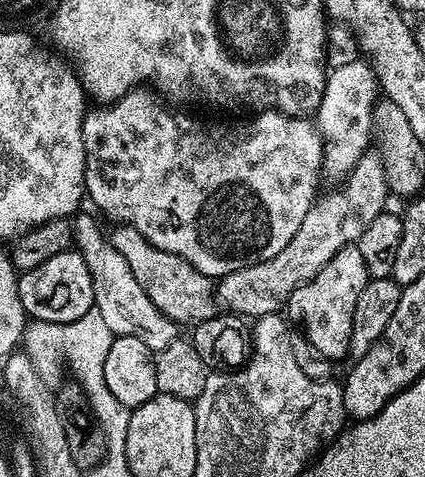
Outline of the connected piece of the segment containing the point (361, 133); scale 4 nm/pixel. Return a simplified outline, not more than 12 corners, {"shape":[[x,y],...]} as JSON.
{"shape":[[370,61],[328,73],[317,111],[323,174],[342,180],[373,142]]}

